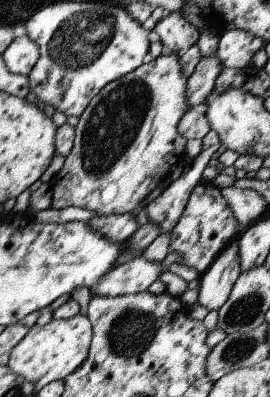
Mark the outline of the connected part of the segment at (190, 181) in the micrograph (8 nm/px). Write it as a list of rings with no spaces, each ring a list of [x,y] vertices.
[[[214,133],[202,139],[202,150],[196,158],[188,160],[180,178],[171,182],[162,194],[145,206],[149,221],[157,224],[162,233],[172,232],[184,215],[186,205],[195,187],[203,181],[202,173],[211,156],[221,148],[222,143]]]

